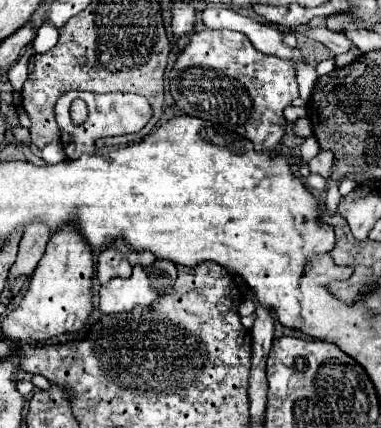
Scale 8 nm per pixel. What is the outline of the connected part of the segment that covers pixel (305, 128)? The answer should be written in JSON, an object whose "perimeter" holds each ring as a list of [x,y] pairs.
{"perimeter":[[[299,118],[299,120],[293,124],[293,132],[295,132],[295,136],[299,136],[299,138],[309,138],[309,136],[313,136],[311,122],[309,122],[307,118]]]}

